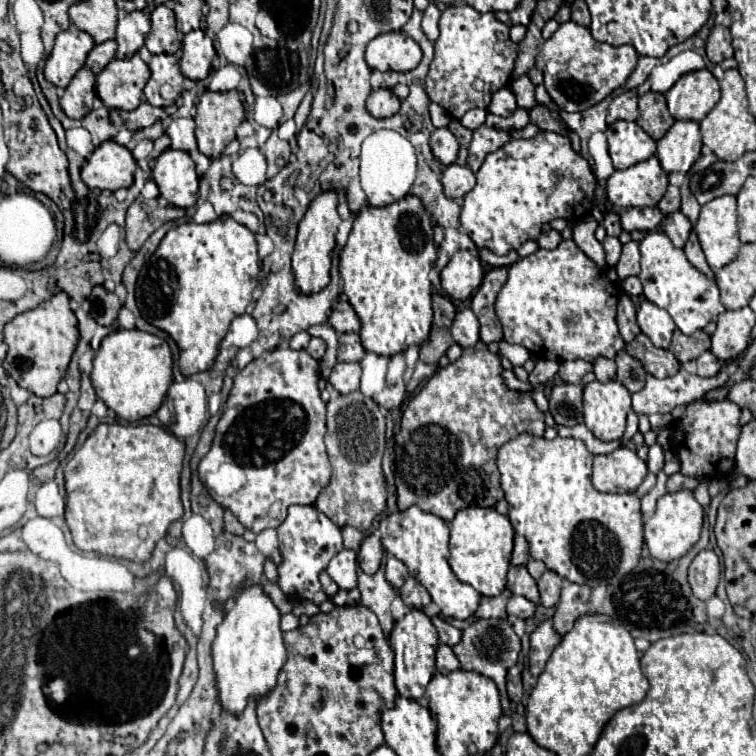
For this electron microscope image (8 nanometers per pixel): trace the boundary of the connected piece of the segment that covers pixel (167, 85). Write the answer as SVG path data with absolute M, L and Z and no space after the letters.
M156 54L150 60L150 80L144 88L144 96L152 106L173 105L182 92L184 76L180 72L180 60L174 54Z

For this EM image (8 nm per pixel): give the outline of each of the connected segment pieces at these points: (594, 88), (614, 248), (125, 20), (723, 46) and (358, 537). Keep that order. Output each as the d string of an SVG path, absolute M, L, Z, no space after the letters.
M564 22L560 28L543 43L536 59L536 67L557 75L552 86L548 88L550 98L566 112L580 112L598 104L612 90L620 88L630 72L636 68L636 50L632 46L610 46L606 42L596 42L588 28L576 22Z
M606 236L606 240L602 242L602 246L604 246L604 250L606 250L606 262L608 262L608 266L616 266L618 264L618 258L620 258L620 248L622 248L622 244L618 242L618 238L612 238L612 236Z
M140 10L128 12L122 18L118 18L116 58L128 58L128 56L136 54L140 50L140 46L144 44L148 32L150 32L150 18Z
M714 26L708 40L706 40L706 56L710 58L710 62L720 64L726 58L732 58L734 50L730 44L730 30L726 26Z
M346 528L346 530L342 530L342 534L344 534L344 546L358 550L358 544L362 542L362 534L354 528Z

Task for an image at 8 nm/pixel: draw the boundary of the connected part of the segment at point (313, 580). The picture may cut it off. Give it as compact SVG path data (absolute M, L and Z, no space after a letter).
M290 506L286 520L278 526L278 540L282 554L282 564L278 566L278 586L292 600L308 600L320 606L328 600L328 594L322 590L318 574L344 548L340 526L336 526L316 506Z

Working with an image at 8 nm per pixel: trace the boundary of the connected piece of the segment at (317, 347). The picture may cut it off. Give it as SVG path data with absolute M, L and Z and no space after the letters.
M310 338L310 344L306 348L306 352L314 358L314 360L320 360L326 352L326 342L322 338Z

